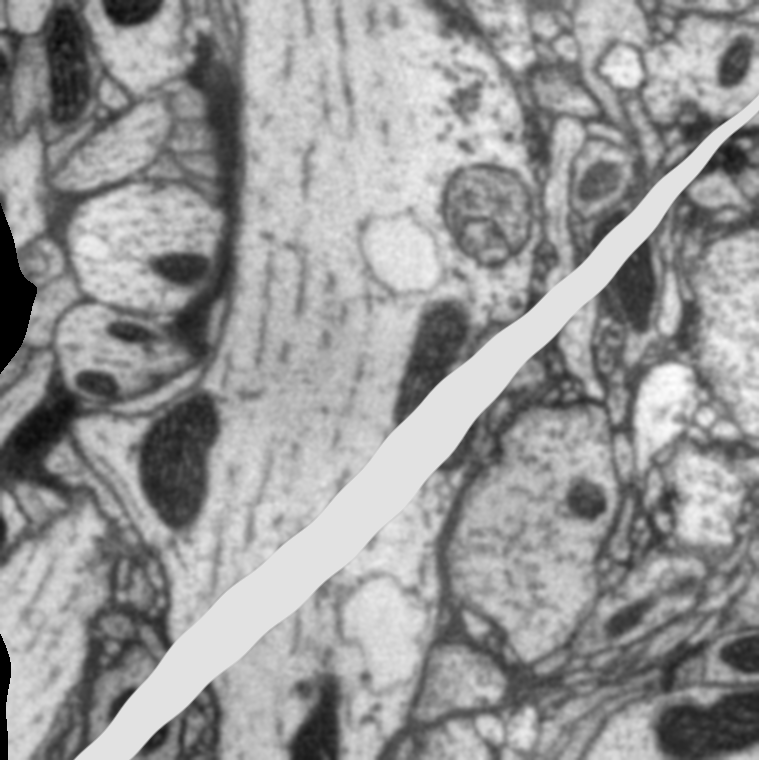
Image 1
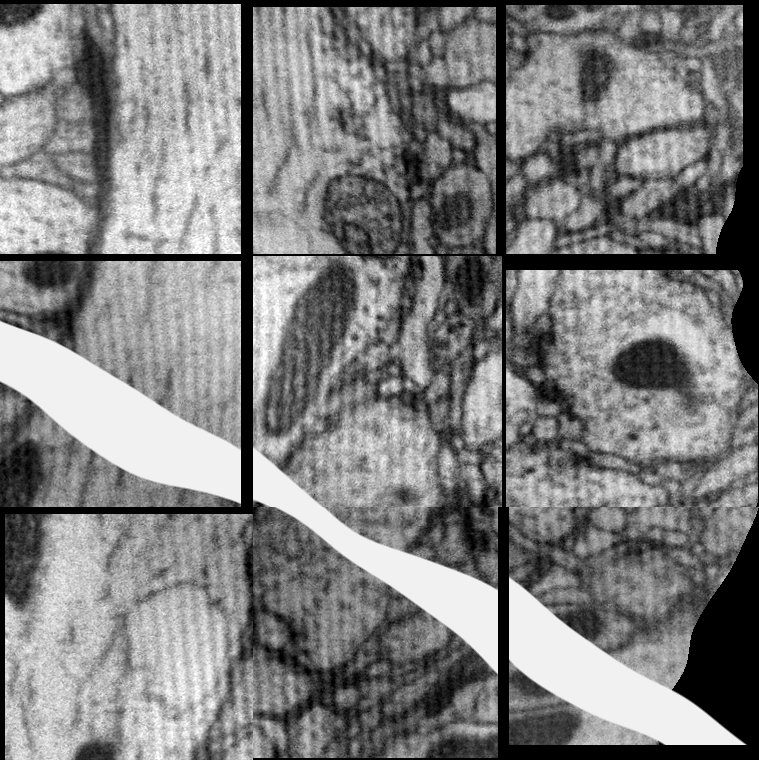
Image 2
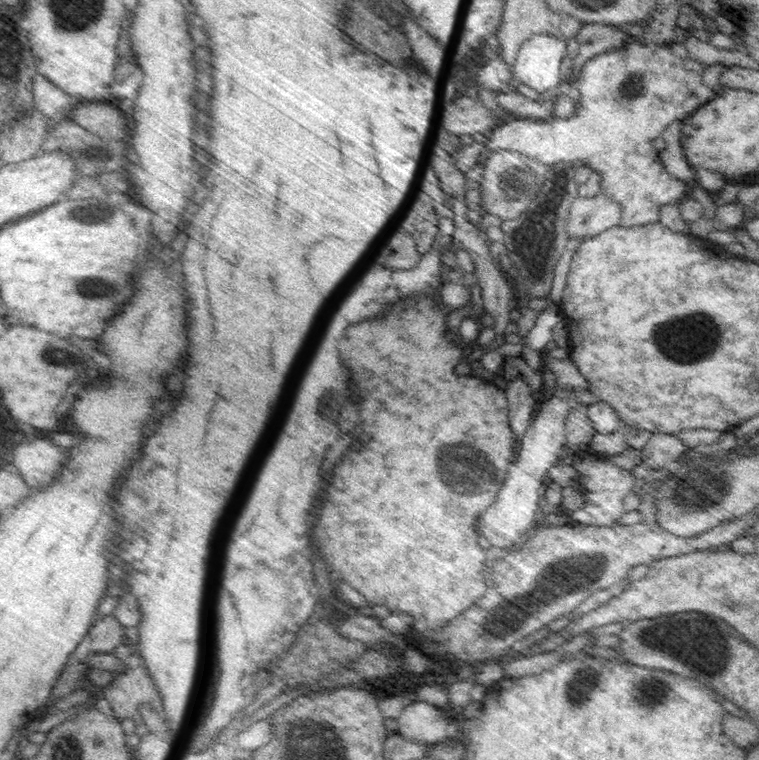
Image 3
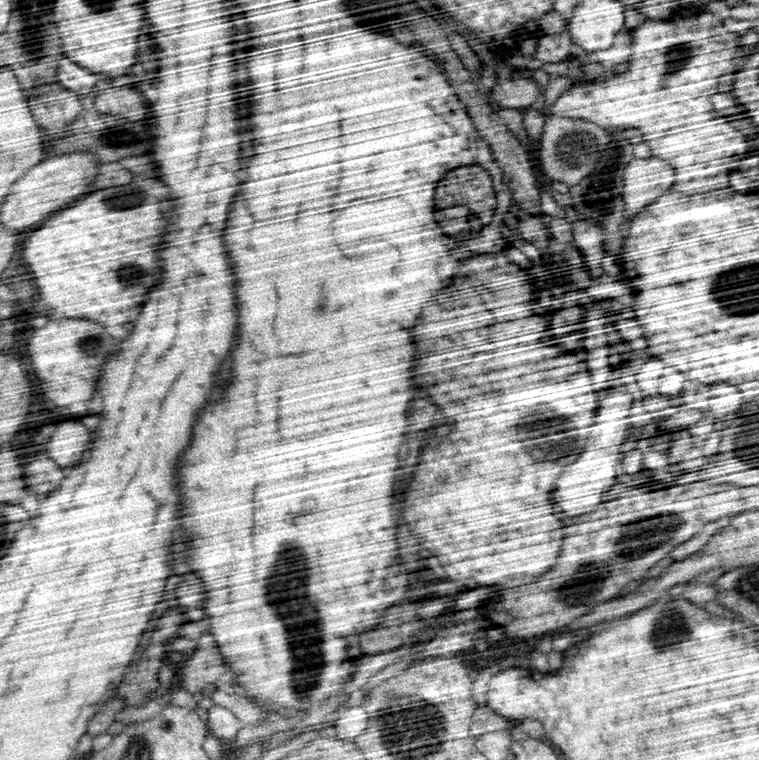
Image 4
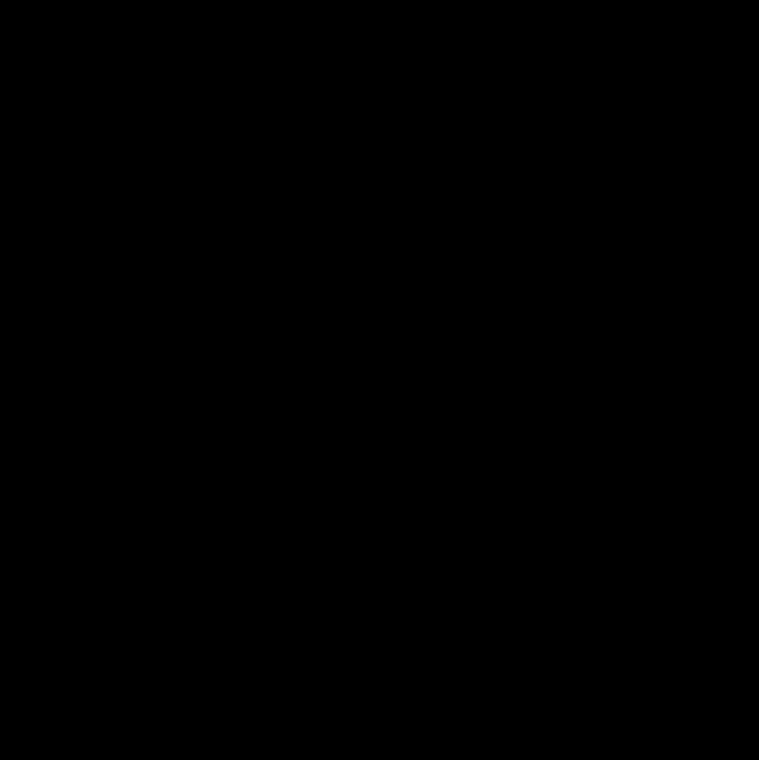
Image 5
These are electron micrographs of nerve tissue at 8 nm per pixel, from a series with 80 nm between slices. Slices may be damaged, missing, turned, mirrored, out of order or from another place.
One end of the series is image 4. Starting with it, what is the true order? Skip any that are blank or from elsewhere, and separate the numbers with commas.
4, 3, 1, 2

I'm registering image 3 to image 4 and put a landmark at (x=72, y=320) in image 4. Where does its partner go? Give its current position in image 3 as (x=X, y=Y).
(x=26, y=324)

